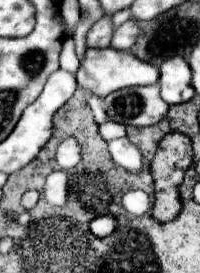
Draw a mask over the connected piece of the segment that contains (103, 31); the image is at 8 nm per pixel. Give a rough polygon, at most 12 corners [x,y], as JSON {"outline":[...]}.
{"outline":[[111,16],[97,20],[89,34],[89,48],[105,48],[113,38]]}

